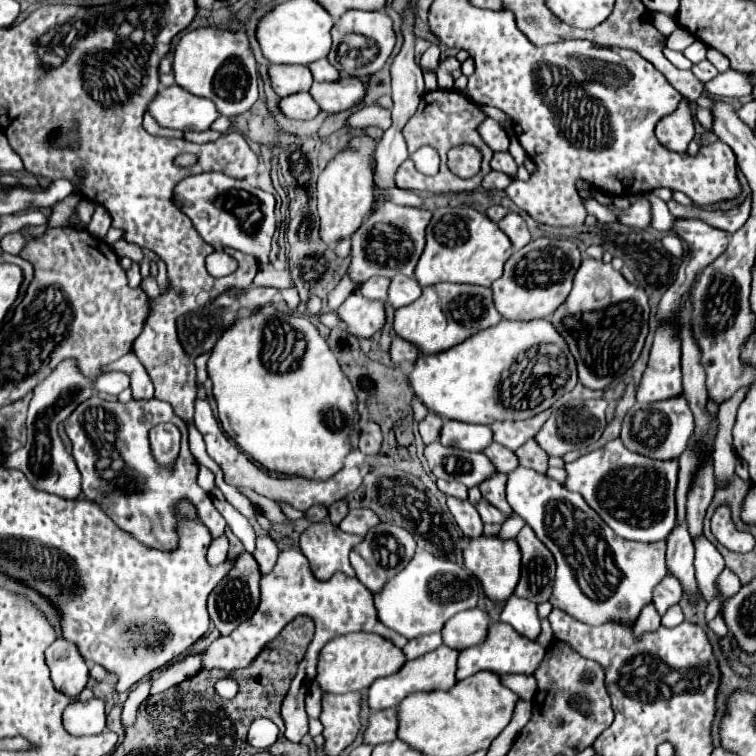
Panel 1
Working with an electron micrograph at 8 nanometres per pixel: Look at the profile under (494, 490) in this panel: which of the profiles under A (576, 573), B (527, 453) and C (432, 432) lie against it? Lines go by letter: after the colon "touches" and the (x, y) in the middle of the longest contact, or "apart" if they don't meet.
A: touches (505, 495)
B: apart
C: apart

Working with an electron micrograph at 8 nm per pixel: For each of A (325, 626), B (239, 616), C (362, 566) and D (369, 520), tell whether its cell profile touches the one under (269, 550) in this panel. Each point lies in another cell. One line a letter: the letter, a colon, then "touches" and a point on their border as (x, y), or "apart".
A: touches (274, 563)
B: touches (257, 563)
C: apart
D: apart

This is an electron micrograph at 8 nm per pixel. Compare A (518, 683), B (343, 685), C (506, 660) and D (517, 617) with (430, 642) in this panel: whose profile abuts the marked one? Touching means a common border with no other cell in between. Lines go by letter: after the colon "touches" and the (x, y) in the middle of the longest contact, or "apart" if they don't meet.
A: apart
B: touches (404, 654)
C: apart
D: apart

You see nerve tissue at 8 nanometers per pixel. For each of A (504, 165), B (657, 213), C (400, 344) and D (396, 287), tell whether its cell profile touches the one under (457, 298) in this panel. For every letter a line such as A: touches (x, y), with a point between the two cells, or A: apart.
A: apart
B: apart
C: touches (410, 342)
D: touches (411, 302)

